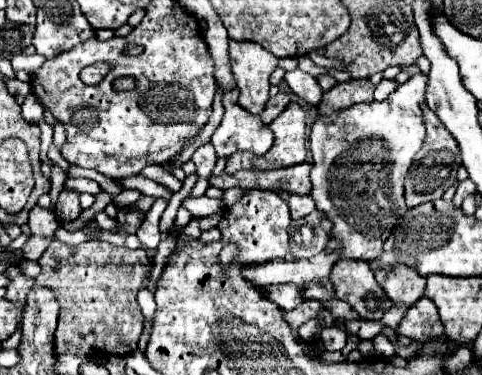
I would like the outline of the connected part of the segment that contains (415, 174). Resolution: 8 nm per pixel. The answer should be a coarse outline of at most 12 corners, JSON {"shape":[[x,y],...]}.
{"shape":[[429,112],[427,134],[405,178],[405,204],[441,198],[457,180],[461,154]]}

